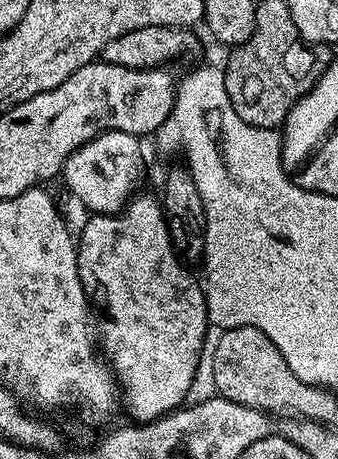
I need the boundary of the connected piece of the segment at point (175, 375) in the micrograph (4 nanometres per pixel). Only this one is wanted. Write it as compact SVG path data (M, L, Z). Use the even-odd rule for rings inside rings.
M144 192L138 193L129 199L125 209L117 214L93 214L90 222L79 230L79 245L77 247L77 267L81 269L81 283L85 293L90 295L92 301L109 317L109 322L100 323L99 338L103 343L103 350L110 354L112 365L115 367L116 377L119 379L119 386L125 389L125 398L129 401L129 410L137 420L156 420L182 405L193 386L193 377L197 374L197 365L201 362L201 349L205 346L205 330L209 326L209 313L205 310L205 292L200 281L193 279L193 274L181 263L182 255L169 233L169 223L165 217L165 208L160 197L152 198Z

